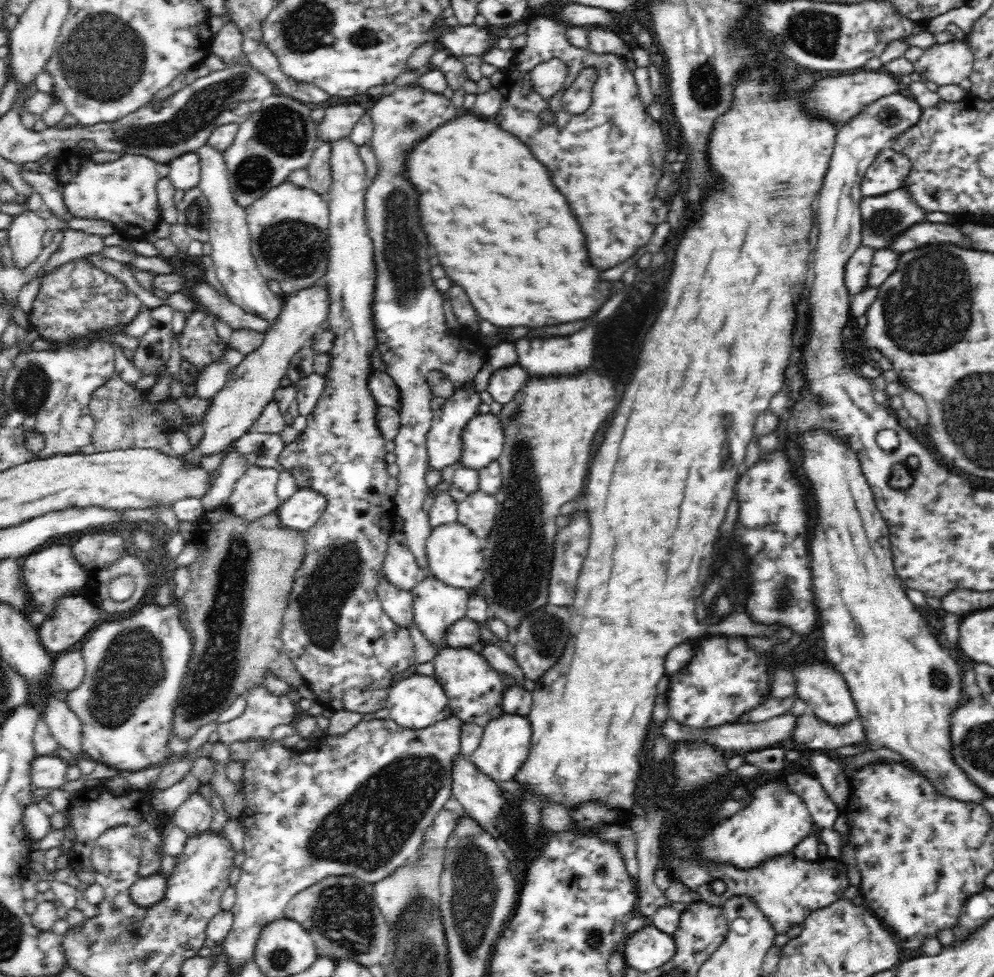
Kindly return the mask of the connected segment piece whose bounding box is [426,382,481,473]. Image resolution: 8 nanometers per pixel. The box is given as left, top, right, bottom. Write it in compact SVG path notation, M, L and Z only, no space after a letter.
M474 382L470 387L455 388L454 394L446 399L441 410L433 413L430 430L426 434L426 464L441 473L450 464L461 462L463 453L463 436L466 424L479 413L480 395L474 391Z

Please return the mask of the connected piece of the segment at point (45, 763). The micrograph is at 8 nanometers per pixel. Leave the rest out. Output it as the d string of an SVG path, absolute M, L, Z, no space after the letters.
M38 755L32 761L31 766L31 779L34 788L62 789L68 782L66 780L68 766L68 763L61 757Z

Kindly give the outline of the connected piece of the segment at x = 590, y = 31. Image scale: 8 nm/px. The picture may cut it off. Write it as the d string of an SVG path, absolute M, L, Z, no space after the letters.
M584 26L586 36L588 36L588 50L594 54L606 54L616 52L628 64L630 71L634 71L637 66L634 62L630 47L624 43L622 37L616 30L603 29L598 26Z

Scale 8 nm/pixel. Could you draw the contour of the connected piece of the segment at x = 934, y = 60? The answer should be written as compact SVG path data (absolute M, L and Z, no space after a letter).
M964 40L936 43L923 50L922 56L913 62L914 73L940 86L964 85L972 73L974 57Z

